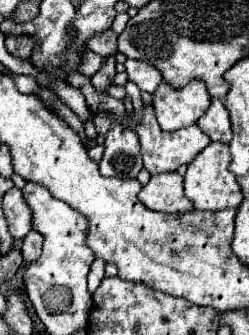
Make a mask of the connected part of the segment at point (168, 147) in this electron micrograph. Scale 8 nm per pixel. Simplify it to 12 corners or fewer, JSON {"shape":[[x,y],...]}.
{"shape":[[143,107],[139,133],[143,167],[151,173],[177,171],[211,141],[197,127],[173,133],[159,129],[155,113]]}

